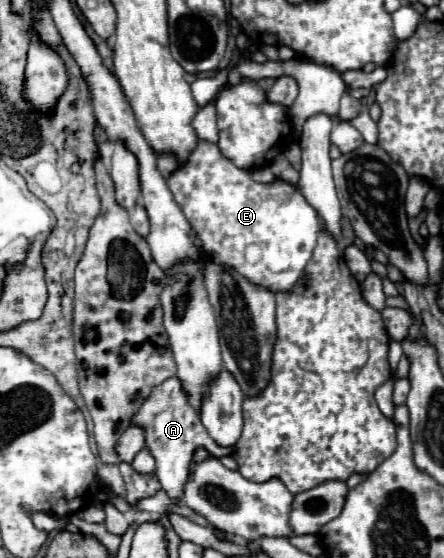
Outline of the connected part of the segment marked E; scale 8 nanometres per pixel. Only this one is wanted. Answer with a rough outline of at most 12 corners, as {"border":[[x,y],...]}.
{"border":[[199,140],[167,186],[217,264],[291,290],[321,228]]}

